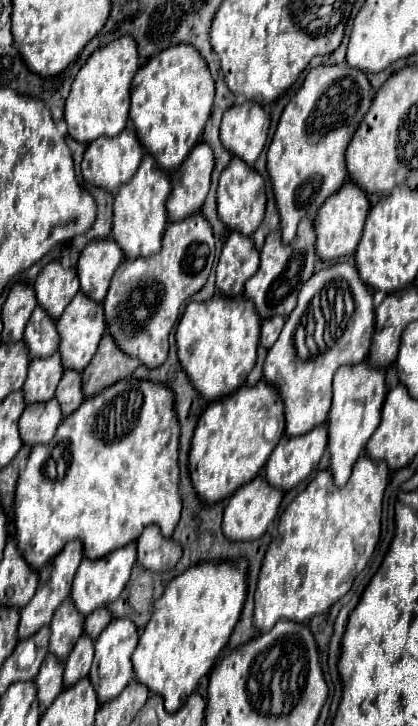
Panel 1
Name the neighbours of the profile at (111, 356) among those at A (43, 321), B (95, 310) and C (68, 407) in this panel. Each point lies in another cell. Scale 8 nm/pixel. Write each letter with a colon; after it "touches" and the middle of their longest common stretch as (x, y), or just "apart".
A: apart
B: touches (95, 352)
C: touches (81, 385)

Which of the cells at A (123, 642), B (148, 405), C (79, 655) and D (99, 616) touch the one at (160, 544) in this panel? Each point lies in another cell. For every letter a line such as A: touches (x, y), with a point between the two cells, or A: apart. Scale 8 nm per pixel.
A: apart
B: touches (159, 529)
C: apart
D: apart

